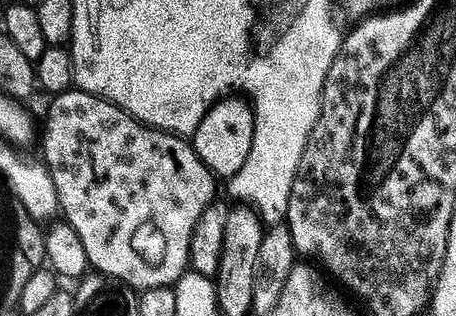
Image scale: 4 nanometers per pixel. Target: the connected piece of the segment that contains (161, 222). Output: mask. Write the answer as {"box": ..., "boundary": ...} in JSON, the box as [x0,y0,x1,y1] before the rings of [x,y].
{"box":[40,88,219,292],"boundary":[[[77,88],[64,92],[63,94],[53,95],[50,111],[46,114],[46,131],[41,131],[40,146],[42,142],[42,154],[44,165],[50,171],[52,180],[56,184],[56,196],[58,197],[58,209],[65,225],[71,226],[80,236],[80,244],[84,244],[84,252],[88,252],[88,260],[91,267],[99,275],[107,279],[115,278],[118,282],[123,282],[131,291],[145,292],[156,288],[171,288],[178,285],[178,281],[190,270],[190,248],[192,246],[192,232],[196,232],[196,224],[200,216],[209,206],[215,205],[218,194],[219,179],[196,156],[193,145],[185,137],[169,134],[163,130],[153,130],[150,126],[145,126],[140,120],[136,120],[126,110],[121,110],[116,104],[112,104],[106,98],[101,98],[95,94],[89,94]]]}

